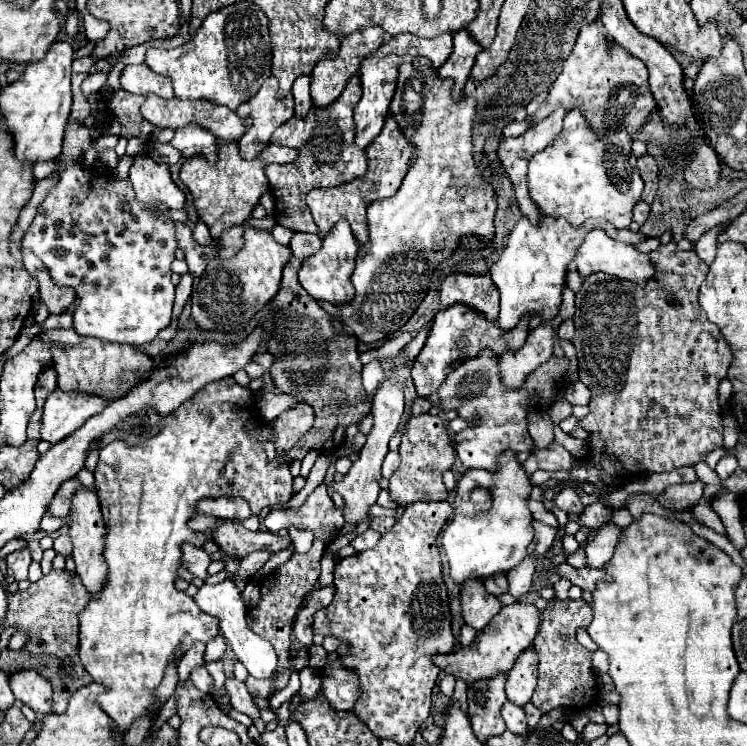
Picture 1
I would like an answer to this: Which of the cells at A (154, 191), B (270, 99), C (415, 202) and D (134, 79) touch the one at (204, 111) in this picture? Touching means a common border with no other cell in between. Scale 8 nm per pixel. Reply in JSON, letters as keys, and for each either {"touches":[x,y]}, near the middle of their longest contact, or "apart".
{"A":"apart","B":{"touches":[248,123]},"C":"apart","D":{"touches":[159,95]}}

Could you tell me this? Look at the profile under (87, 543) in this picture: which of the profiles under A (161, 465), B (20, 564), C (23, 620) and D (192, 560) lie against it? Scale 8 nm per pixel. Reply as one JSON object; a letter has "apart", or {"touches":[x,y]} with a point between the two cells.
{"A":{"touches":[103,544]},"B":"apart","C":{"touches":[83,584]},"D":"apart"}

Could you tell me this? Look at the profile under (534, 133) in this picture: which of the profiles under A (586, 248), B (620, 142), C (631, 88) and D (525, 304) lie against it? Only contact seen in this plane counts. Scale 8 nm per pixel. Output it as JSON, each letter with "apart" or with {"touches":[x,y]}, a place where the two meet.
{"A":"apart","B":{"touches":[532,157]},"C":{"touches":[550,113]},"D":{"touches":[531,220]}}

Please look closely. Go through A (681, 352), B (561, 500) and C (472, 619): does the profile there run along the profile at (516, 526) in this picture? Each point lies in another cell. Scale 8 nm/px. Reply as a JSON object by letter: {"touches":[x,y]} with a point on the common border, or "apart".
{"A":{"touches":[524,470]},"B":"apart","C":{"touches":[475,578]}}

